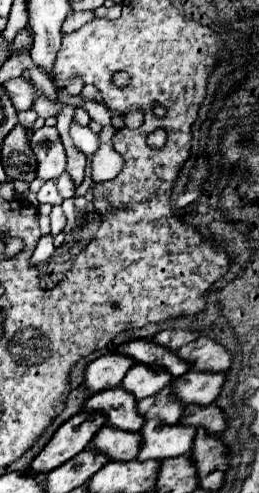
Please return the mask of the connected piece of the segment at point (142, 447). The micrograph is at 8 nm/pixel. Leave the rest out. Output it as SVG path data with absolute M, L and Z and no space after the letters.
M147 421L141 431L141 443L139 443L139 461L147 459L167 459L167 457L179 457L191 451L195 427L181 427L181 425L163 425L161 421Z

